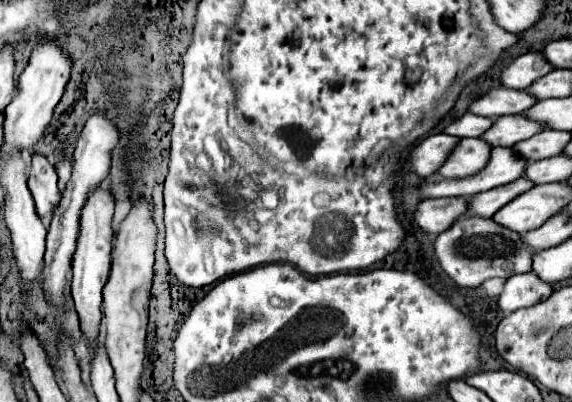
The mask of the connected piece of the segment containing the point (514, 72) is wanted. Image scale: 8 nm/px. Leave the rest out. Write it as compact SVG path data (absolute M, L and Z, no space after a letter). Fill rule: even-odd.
M527 52L519 58L515 58L503 72L501 72L501 84L513 90L525 90L535 80L551 72L551 66L547 60L543 60L541 52Z

